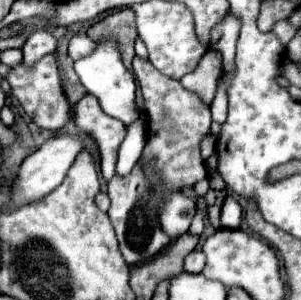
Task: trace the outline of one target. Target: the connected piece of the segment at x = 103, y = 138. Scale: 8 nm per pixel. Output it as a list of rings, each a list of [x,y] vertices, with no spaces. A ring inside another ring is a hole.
[[[85,94],[75,105],[73,121],[79,130],[95,138],[101,154],[101,172],[103,178],[109,182],[109,178],[115,176],[119,144],[127,134],[125,124],[107,116],[101,110],[97,98],[91,94]]]

